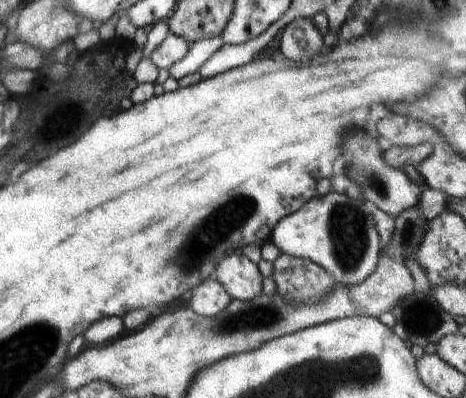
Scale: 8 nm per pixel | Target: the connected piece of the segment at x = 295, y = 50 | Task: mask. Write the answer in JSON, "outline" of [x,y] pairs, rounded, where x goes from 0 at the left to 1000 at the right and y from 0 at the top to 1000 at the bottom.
{"outline":[[[667,43],[629,48],[605,73],[603,128],[620,153],[659,153],[693,118],[693,88],[667,50]]]}

